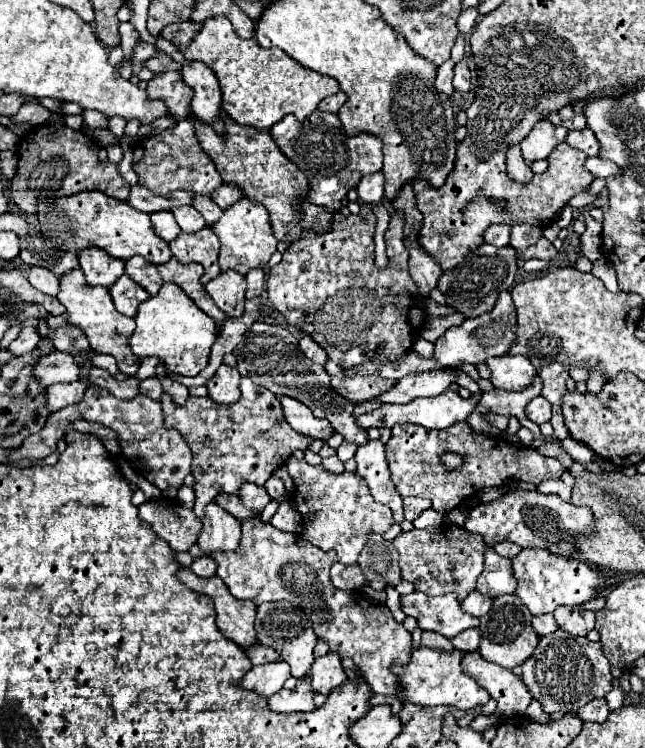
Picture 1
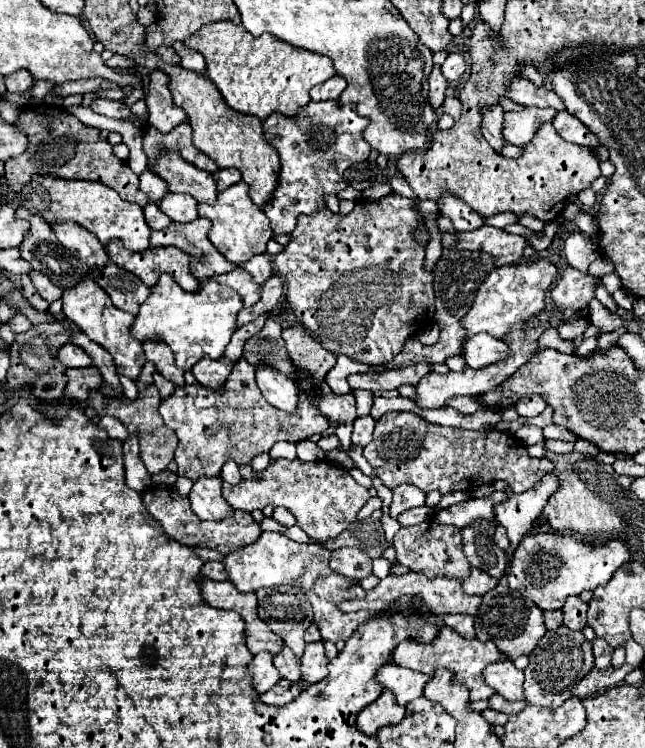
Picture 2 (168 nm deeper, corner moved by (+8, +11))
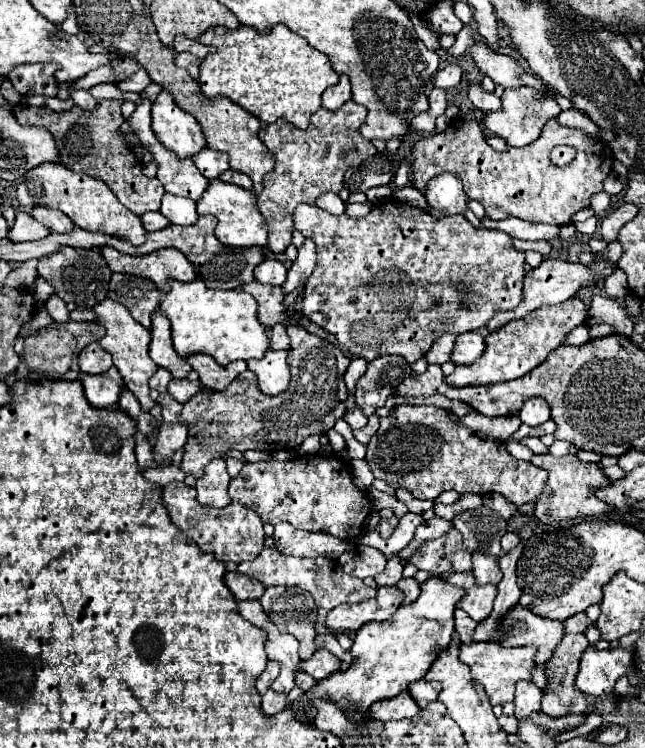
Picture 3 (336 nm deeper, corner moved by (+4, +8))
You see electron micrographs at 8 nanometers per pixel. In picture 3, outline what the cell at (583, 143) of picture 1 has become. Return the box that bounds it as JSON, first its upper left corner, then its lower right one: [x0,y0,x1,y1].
[556,109,598,137]

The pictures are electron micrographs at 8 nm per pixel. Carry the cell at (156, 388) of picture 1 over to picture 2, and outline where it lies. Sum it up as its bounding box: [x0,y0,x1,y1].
[154,372,174,398]

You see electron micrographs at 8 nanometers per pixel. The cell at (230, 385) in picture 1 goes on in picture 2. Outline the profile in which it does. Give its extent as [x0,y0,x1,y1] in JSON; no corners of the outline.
[192,358,234,390]

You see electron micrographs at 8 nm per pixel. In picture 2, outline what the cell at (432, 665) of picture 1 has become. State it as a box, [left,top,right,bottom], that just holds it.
[394,626,504,700]

